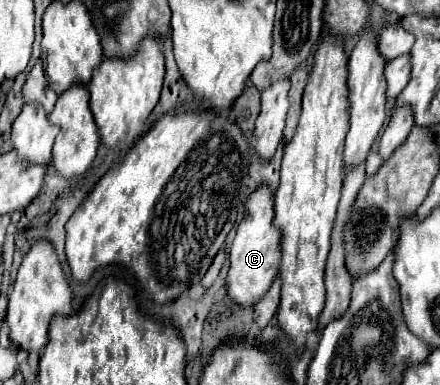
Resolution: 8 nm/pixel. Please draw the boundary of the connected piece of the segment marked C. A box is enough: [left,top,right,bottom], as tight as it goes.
[227,185,281,305]

